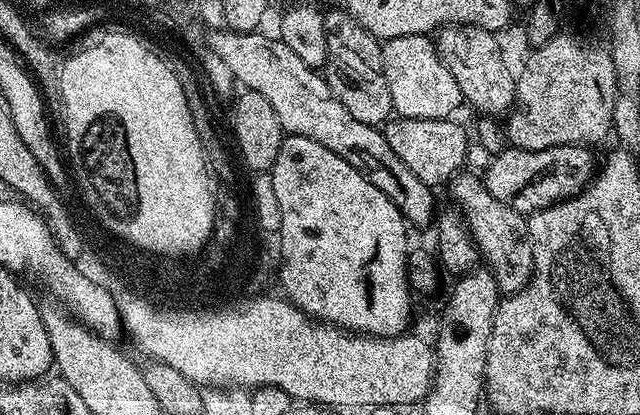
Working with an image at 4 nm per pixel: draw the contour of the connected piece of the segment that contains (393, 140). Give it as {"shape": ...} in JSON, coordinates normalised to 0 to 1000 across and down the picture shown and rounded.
{"shape":[[[619,277],[600,294],[597,318],[609,354],[616,354],[616,373],[622,373],[622,383],[628,383],[659,441],[686,451],[692,436],[705,439],[727,405],[731,320],[713,287],[641,287]]]}

